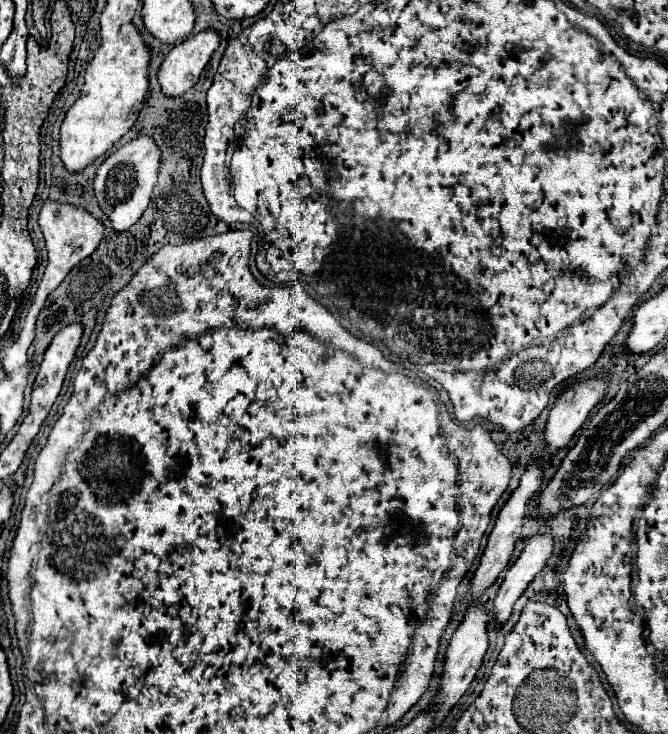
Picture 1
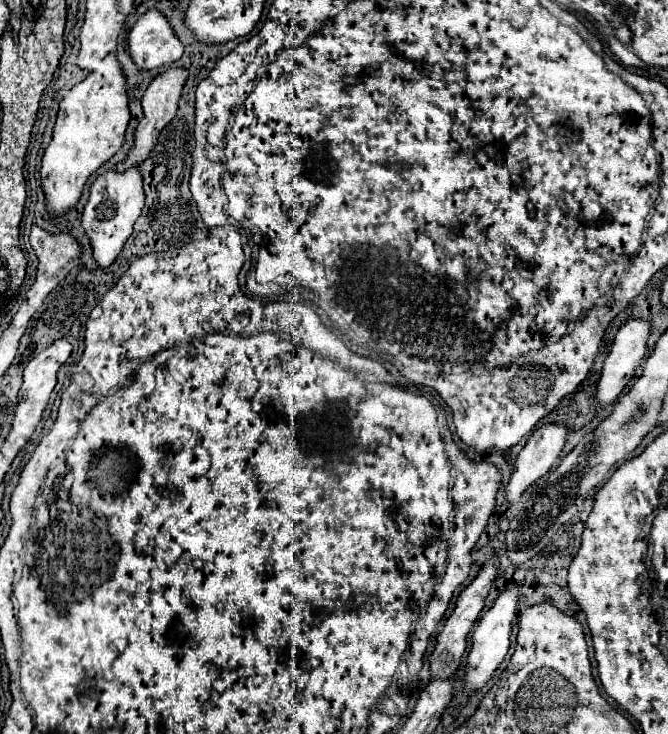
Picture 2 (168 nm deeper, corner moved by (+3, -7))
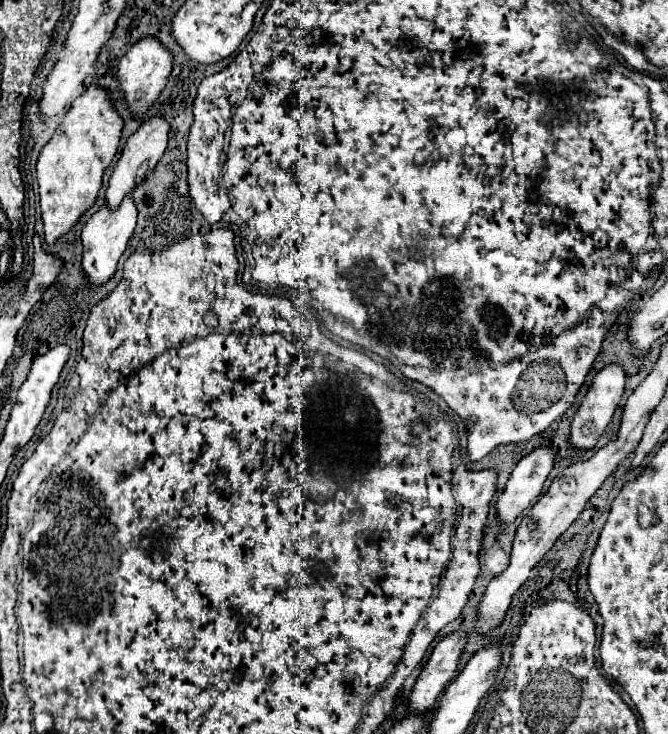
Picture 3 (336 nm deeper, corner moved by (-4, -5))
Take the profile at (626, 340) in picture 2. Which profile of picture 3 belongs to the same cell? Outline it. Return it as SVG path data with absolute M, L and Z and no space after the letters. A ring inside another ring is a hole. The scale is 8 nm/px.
M612 363L608 367L604 367L592 381L586 397L582 399L582 405L572 421L572 427L570 427L570 443L576 447L576 449L592 449L596 445L596 441L600 439L600 435L604 433L606 425L610 423L620 399L622 399L622 393L624 393L624 385L626 385L626 369L618 363Z

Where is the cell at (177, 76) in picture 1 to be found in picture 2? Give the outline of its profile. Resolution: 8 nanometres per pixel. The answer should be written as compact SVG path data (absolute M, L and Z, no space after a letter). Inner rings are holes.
M167 69L165 73L157 75L153 79L153 83L147 87L145 95L143 95L143 119L139 121L137 129L135 129L135 143L131 147L131 151L127 153L127 157L117 165L117 171L127 171L139 163L143 163L149 153L153 151L153 147L157 145L157 137L161 133L161 129L175 117L175 109L177 109L177 101L179 101L179 95L181 95L181 89L187 81L187 71L185 69Z

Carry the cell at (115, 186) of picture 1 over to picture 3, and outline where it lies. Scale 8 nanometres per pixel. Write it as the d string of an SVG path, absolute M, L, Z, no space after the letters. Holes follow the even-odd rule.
M132 195L124 197L124 201L120 203L118 209L110 209L108 205L102 205L86 221L86 225L82 229L82 245L84 245L82 267L84 267L84 271L86 271L92 285L102 285L116 273L116 263L128 247L128 241L134 233L136 221L138 221L138 209L136 209L136 203L134 203Z

